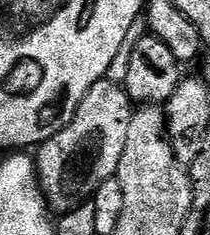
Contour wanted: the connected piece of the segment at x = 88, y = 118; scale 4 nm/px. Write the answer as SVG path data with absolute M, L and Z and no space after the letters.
M110 80L93 84L81 100L75 119L61 132L38 147L35 170L43 199L56 215L68 214L73 208L94 199L97 188L119 173L125 139L129 137L129 120L133 113L131 97L122 85Z

